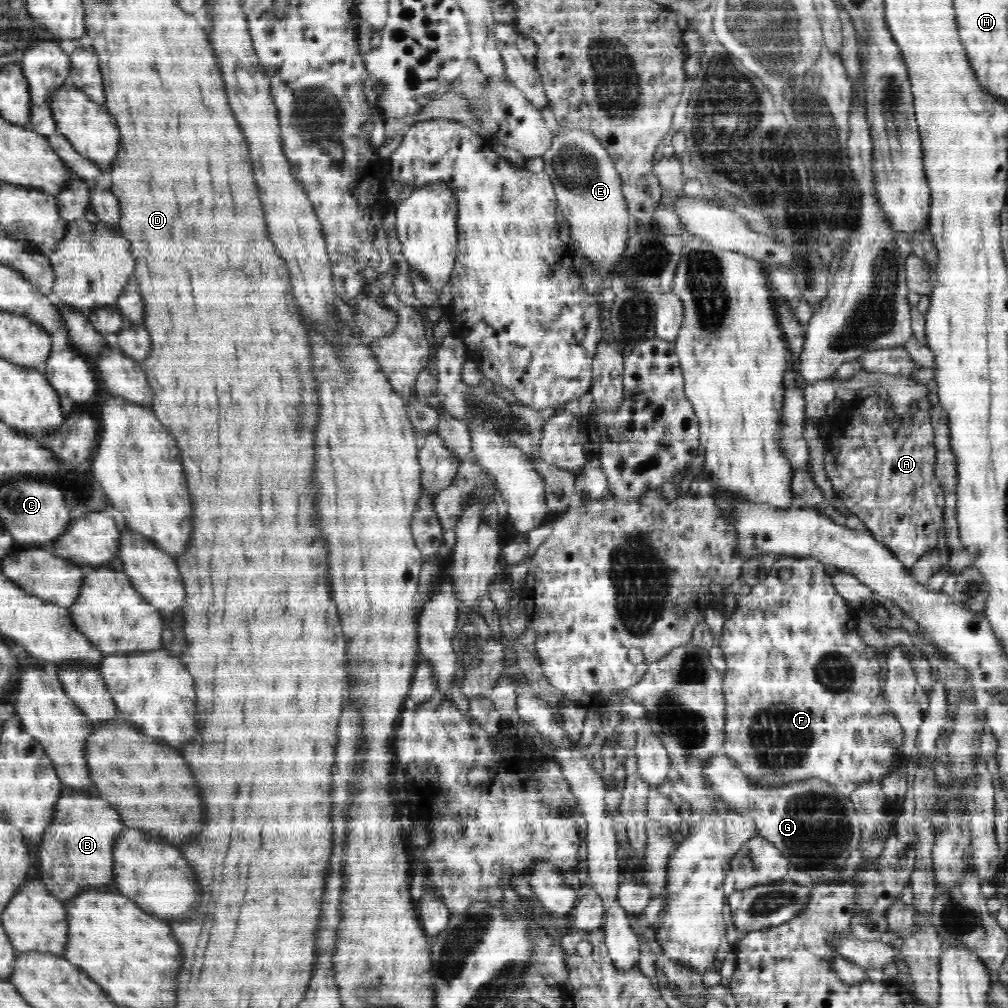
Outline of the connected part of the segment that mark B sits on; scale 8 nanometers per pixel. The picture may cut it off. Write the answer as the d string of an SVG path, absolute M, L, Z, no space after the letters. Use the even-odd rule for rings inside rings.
M64 788L63 796L56 804L54 822L52 822L51 827L47 830L47 834L44 837L46 838L46 840L44 840L44 844L40 844L40 848L38 848L38 870L40 870L40 880L46 884L46 890L48 890L50 894L54 894L58 900L70 900L70 898L74 898L80 890L90 888L90 886L94 886L94 888L98 889L111 888L114 883L114 846L116 842L118 842L118 837L121 835L123 830L124 824L122 816L99 794L81 793L80 791L72 791L68 788Z

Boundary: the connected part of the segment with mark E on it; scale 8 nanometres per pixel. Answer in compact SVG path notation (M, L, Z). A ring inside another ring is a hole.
M559 126L553 132L551 147L542 157L545 162L543 171L554 184L557 207L568 220L576 250L596 266L606 270L614 268L614 264L626 256L631 214L622 196L623 181L607 148L592 131Z

